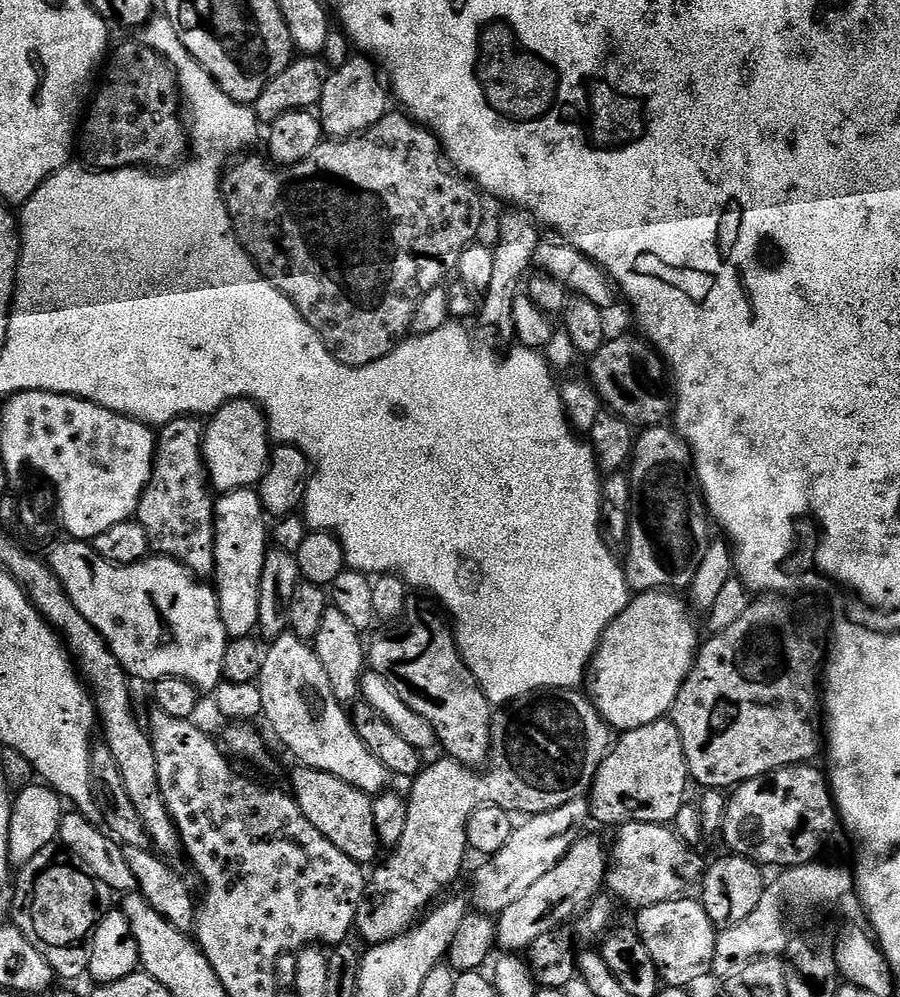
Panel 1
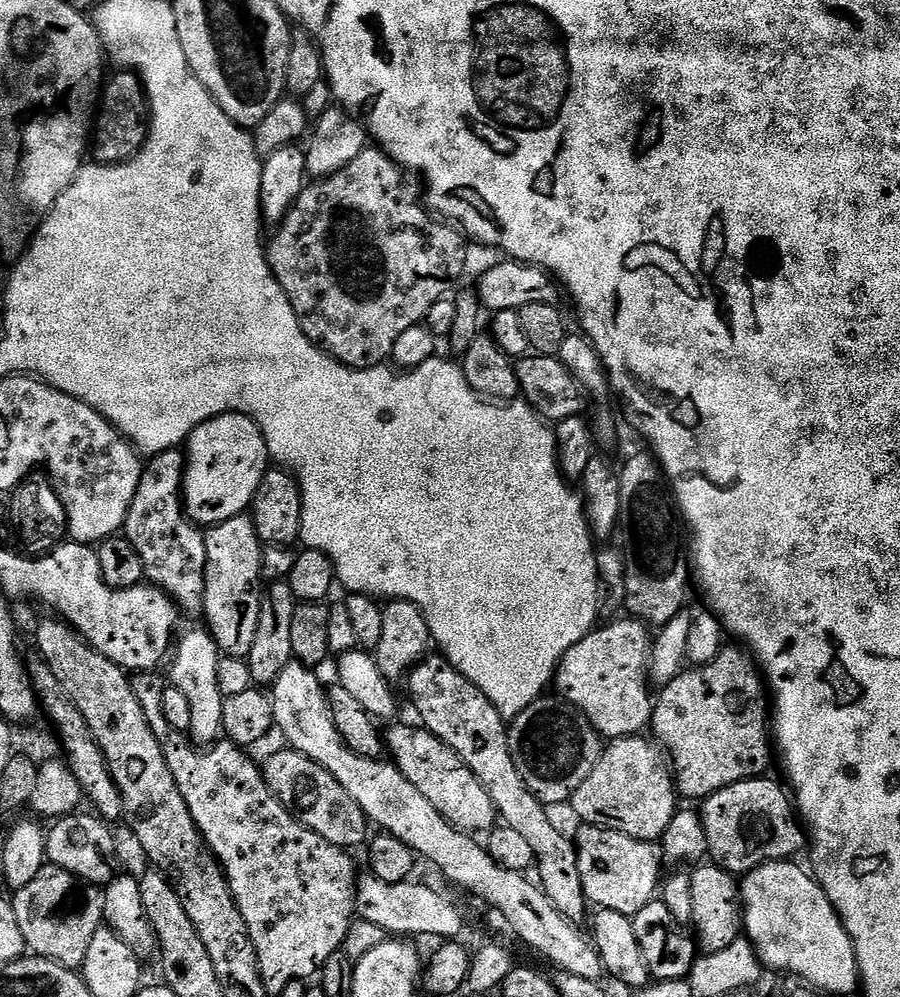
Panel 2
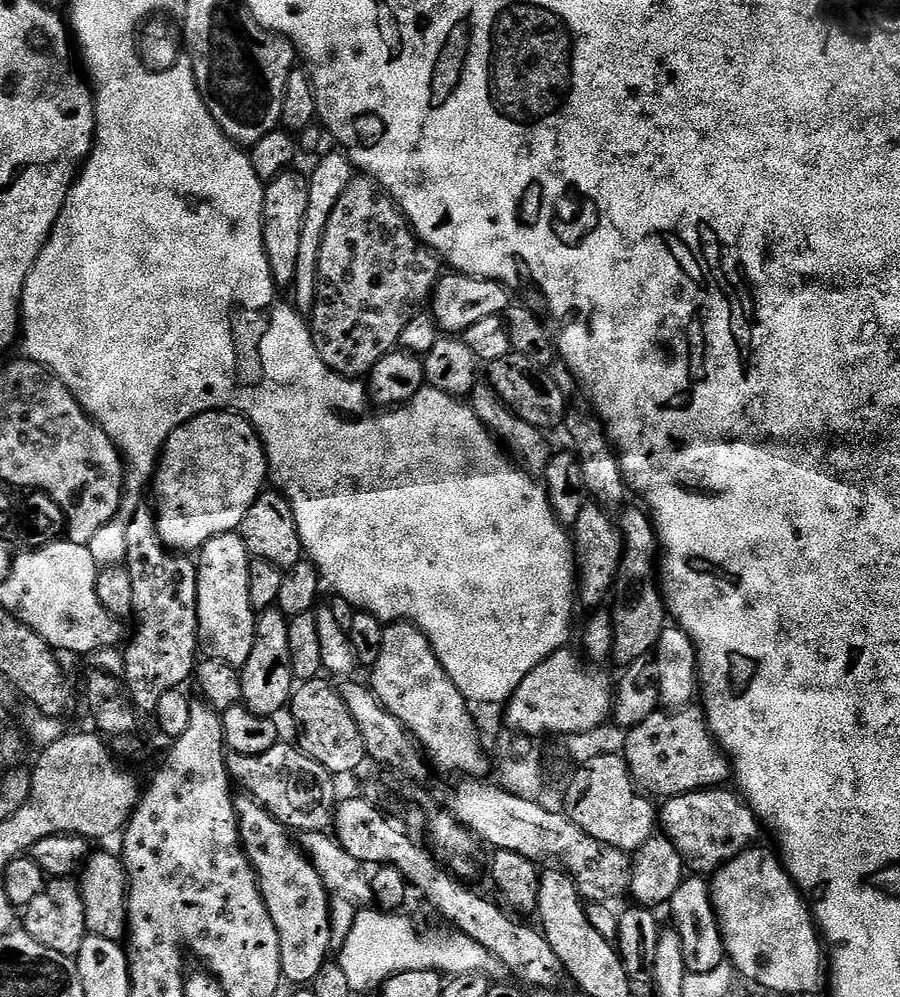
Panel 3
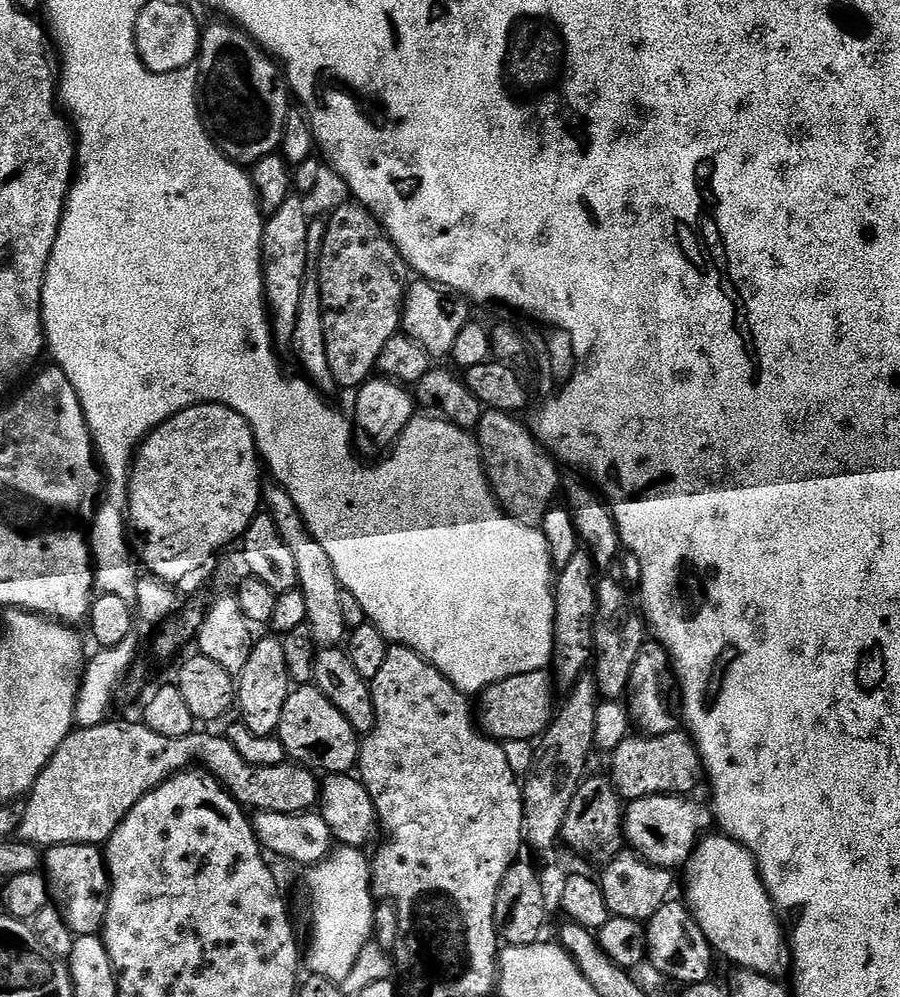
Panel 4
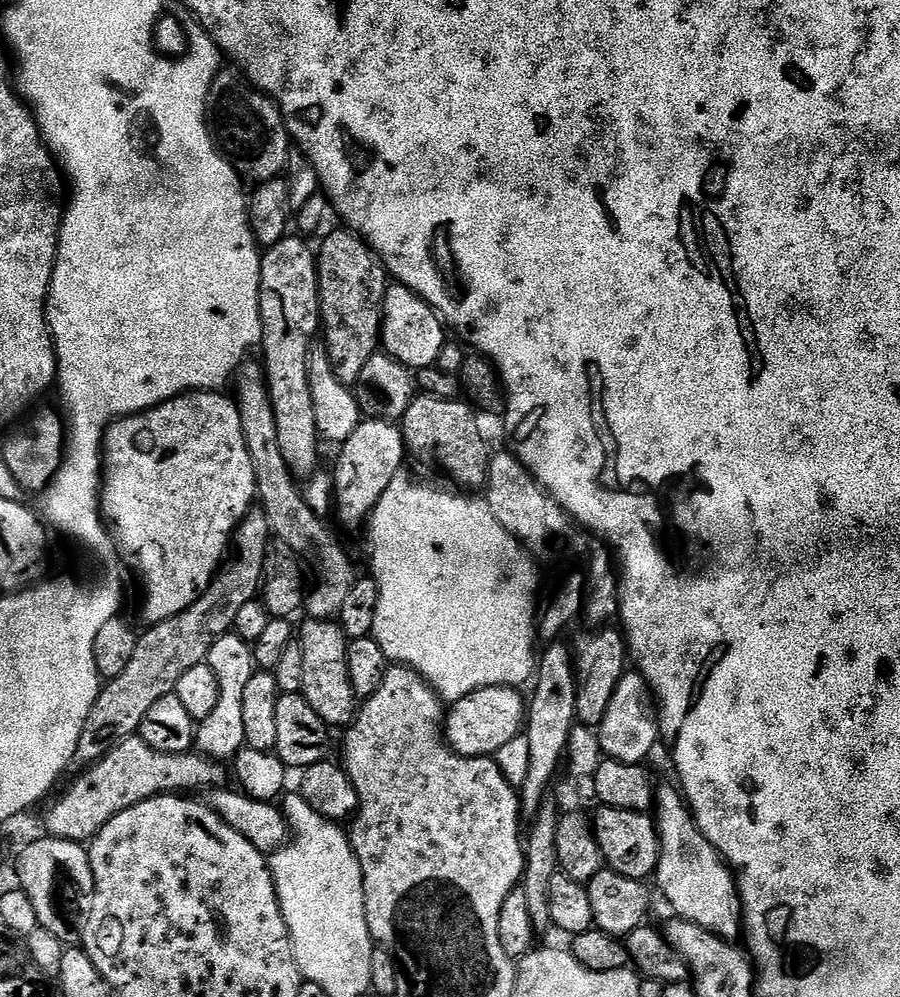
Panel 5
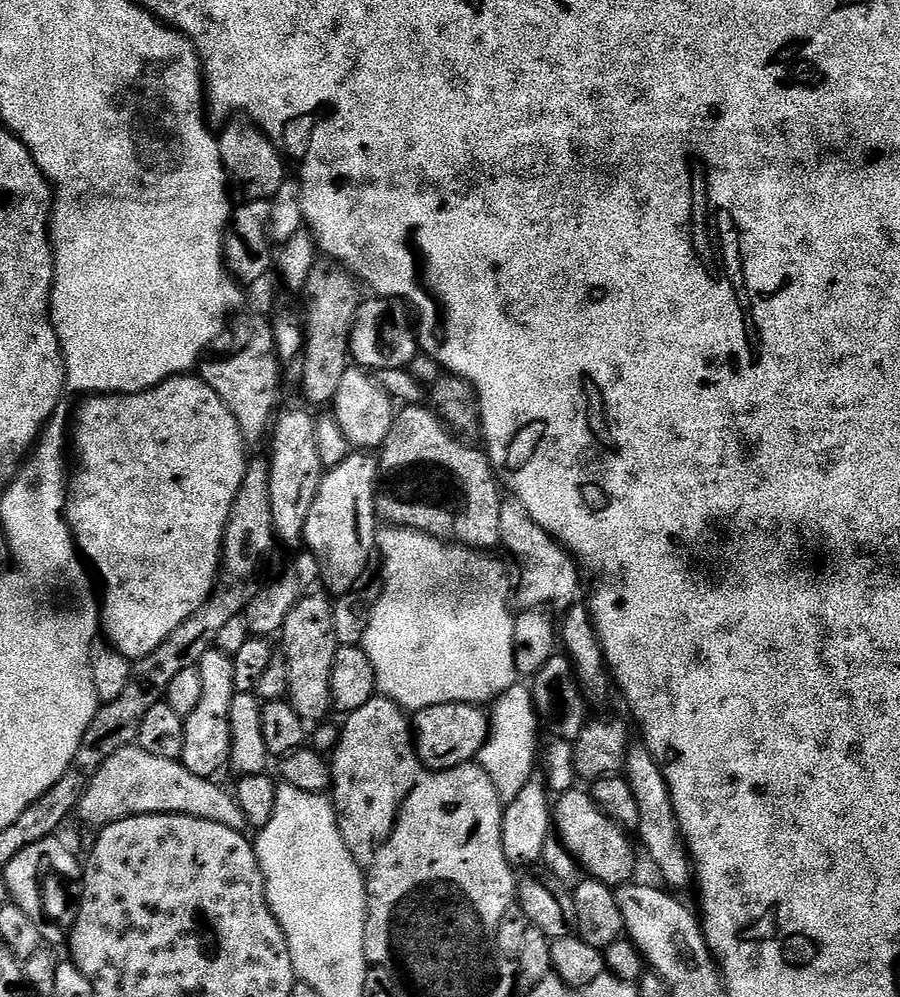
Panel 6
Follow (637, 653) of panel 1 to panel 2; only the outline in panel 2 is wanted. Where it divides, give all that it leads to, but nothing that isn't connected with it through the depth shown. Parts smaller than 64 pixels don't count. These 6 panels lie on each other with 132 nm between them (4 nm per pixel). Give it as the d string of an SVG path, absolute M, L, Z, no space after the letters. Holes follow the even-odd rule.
M620 619L601 623L588 632L586 638L582 638L582 642L574 642L574 646L570 646L570 650L566 650L566 654L561 658L554 677L555 695L584 713L584 717L595 726L601 737L609 741L643 733L652 723L654 707L653 693L652 696L648 693L648 658L652 655L653 633L643 620Z

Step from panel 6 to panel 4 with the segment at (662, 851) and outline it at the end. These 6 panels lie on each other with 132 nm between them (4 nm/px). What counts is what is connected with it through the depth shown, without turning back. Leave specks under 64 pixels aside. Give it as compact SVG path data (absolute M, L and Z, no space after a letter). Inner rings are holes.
M715 835L701 839L688 859L686 865L688 909L692 911L692 916L698 922L702 934L706 934L708 943L719 955L721 952L726 959L733 960L737 969L761 973L773 978L785 977L792 965L791 947L785 937L782 939L781 921L776 914L772 899L769 898L764 883L761 881L760 871L756 869L756 860L736 840L732 840L726 835Z

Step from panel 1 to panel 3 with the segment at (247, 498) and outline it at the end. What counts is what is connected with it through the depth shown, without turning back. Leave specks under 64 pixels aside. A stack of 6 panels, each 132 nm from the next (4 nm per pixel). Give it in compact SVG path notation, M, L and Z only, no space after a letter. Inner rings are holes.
M239 531L218 534L210 538L198 549L198 634L200 635L199 651L207 659L226 662L236 669L244 667L246 658L250 658L250 649L254 646L254 630L258 612L250 602L250 557L246 542L242 542Z

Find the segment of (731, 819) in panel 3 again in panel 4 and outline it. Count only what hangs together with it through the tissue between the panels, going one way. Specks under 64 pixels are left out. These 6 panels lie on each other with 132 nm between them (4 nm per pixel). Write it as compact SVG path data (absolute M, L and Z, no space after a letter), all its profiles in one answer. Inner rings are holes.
M684 794L638 798L627 801L624 808L624 838L627 847L646 862L669 870L683 869L687 865L702 834L707 833L707 828L713 827L713 824L711 811L707 807L699 808L692 798Z

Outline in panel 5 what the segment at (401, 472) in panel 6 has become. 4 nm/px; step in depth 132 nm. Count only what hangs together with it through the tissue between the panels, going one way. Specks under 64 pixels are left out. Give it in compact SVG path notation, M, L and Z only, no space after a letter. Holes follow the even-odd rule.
M417 395L402 421L404 446L411 455L413 452L420 456L425 452L430 459L436 460L438 467L445 468L452 475L454 483L461 484L456 485L461 489L483 489L488 483L490 451L484 441L484 432L472 413L473 405L463 404L462 401L460 398L447 400L437 396Z

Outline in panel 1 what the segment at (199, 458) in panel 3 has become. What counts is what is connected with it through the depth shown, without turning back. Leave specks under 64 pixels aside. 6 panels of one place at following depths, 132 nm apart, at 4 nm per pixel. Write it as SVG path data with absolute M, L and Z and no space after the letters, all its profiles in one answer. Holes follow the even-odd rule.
M232 400L212 413L204 430L204 464L208 468L208 479L211 487L217 493L233 492L239 488L251 488L259 485L268 468L270 459L270 437L268 435L268 420L264 409L253 400Z

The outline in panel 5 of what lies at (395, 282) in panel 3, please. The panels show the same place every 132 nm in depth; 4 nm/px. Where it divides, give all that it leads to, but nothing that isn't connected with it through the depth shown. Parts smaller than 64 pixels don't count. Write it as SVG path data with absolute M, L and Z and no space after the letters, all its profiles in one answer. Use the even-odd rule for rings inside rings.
M347 227L332 232L316 252L316 273L320 291L322 342L330 354L334 374L342 383L360 383L362 366L381 347L380 326L384 318L384 295L388 292L389 273L362 237Z

